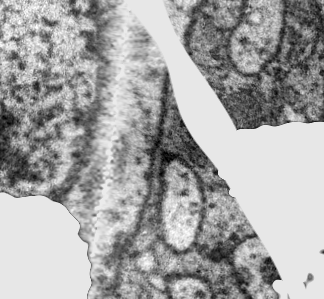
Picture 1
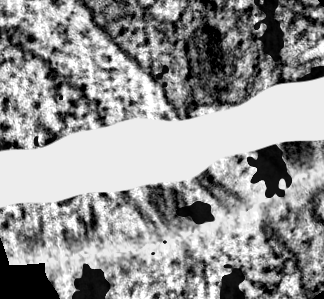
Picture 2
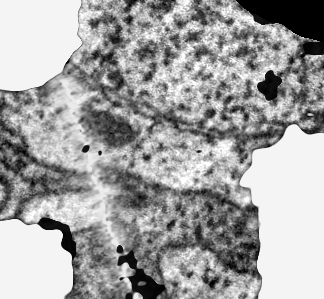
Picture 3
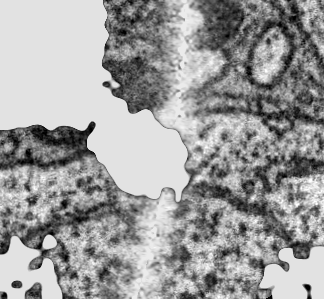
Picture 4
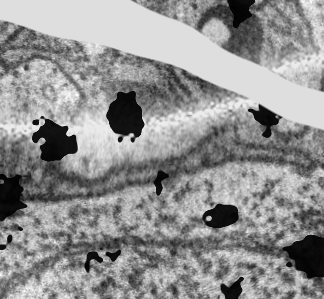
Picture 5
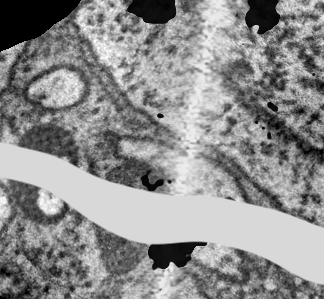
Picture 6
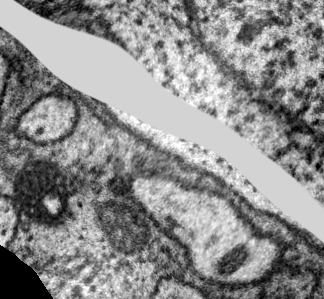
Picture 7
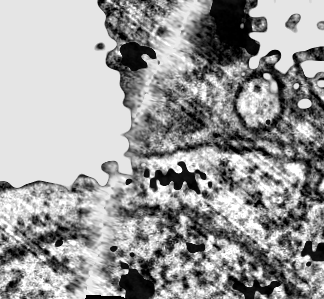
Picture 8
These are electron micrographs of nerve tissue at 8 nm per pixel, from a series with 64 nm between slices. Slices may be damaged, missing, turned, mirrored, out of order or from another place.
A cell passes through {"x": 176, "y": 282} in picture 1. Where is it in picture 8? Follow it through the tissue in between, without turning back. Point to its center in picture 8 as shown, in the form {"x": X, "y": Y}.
{"x": 259, "y": 106}

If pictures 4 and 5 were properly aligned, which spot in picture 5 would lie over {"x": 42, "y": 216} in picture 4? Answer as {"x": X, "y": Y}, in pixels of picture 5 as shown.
{"x": 70, "y": 238}

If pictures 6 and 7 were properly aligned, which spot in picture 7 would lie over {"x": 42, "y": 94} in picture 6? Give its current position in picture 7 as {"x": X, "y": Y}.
{"x": 26, "y": 130}

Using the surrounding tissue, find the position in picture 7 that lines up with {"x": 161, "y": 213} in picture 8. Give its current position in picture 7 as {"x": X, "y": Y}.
{"x": 226, "y": 62}

